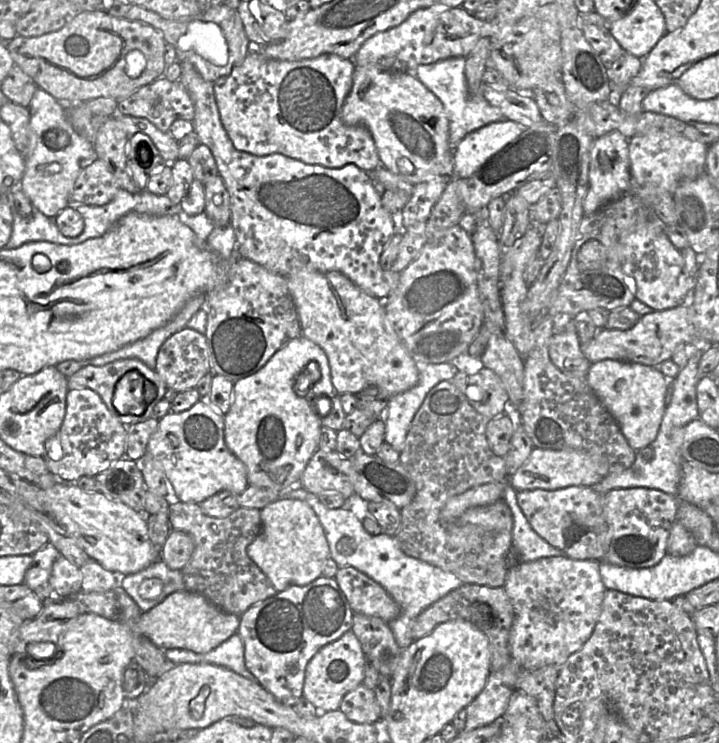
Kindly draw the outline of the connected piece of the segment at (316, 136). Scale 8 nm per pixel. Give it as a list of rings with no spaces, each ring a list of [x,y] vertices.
[[[253,49],[229,75],[215,82],[222,123],[240,151],[256,156],[280,153],[330,168],[352,163],[371,172],[381,165],[371,133],[364,126],[348,126],[341,119],[355,68],[352,59],[337,54],[283,61],[269,59]]]

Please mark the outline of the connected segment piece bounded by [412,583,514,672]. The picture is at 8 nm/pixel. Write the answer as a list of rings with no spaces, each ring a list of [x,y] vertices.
[[[463,583],[417,616],[412,628],[413,639],[422,638],[431,633],[438,625],[455,619],[471,622],[487,636],[491,653],[491,672],[503,668],[512,660],[509,637],[514,621],[514,609],[504,587]]]

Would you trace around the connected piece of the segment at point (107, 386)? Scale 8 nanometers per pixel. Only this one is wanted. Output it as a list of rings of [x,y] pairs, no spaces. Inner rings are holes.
[[[135,358],[120,359],[104,366],[84,365],[76,373],[68,377],[69,389],[88,387],[97,392],[109,411],[126,426],[143,422],[152,417],[155,405],[168,390],[158,373],[149,368],[142,361]],[[137,370],[145,379],[150,380],[157,387],[157,396],[147,404],[140,415],[121,414],[113,405],[113,395],[116,383],[128,371]]]

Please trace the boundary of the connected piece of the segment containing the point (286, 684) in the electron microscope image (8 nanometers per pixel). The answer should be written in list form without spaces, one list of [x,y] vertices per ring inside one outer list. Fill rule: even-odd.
[[[321,575],[305,586],[291,585],[240,616],[237,633],[244,644],[245,665],[280,703],[295,706],[303,696],[308,662],[323,646],[352,629],[353,614],[335,578]]]

